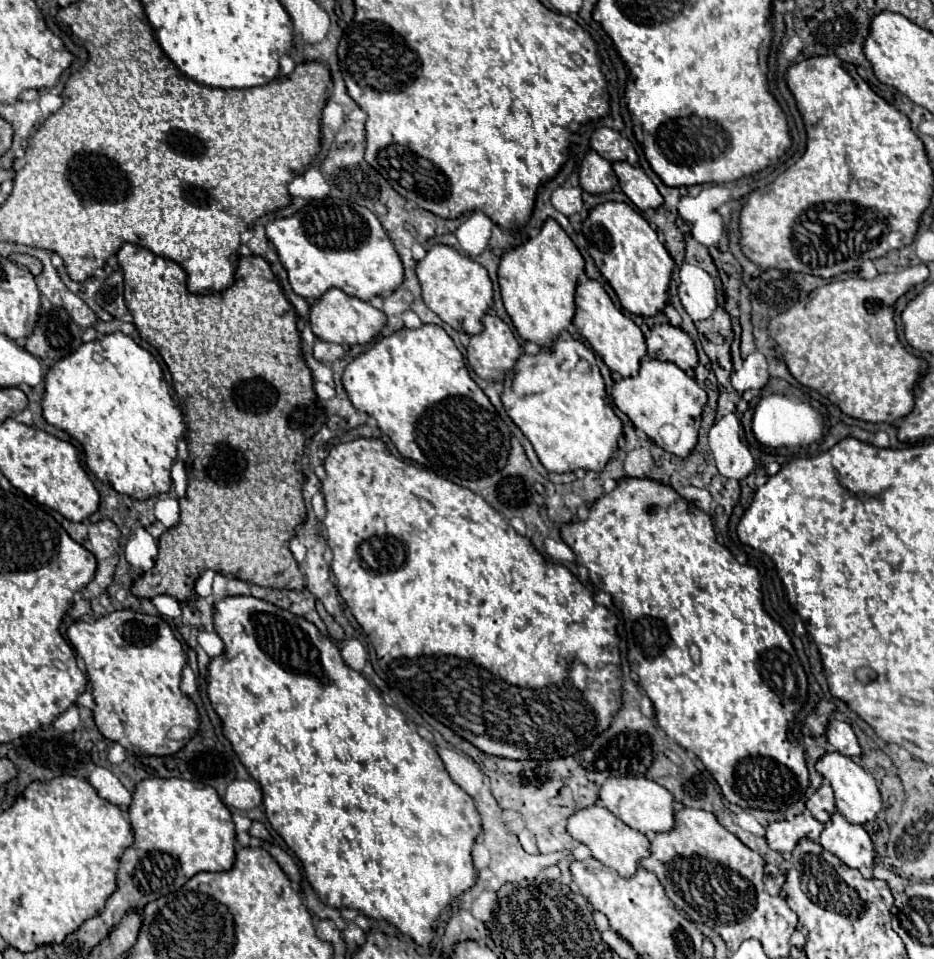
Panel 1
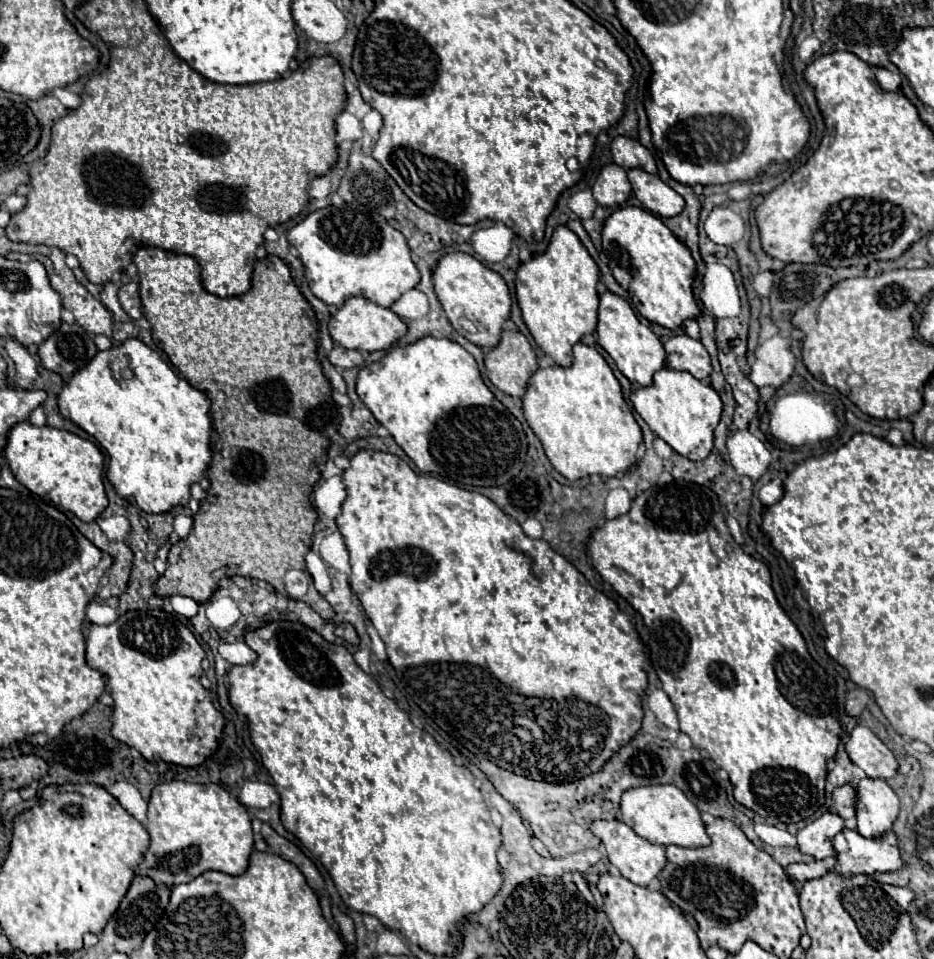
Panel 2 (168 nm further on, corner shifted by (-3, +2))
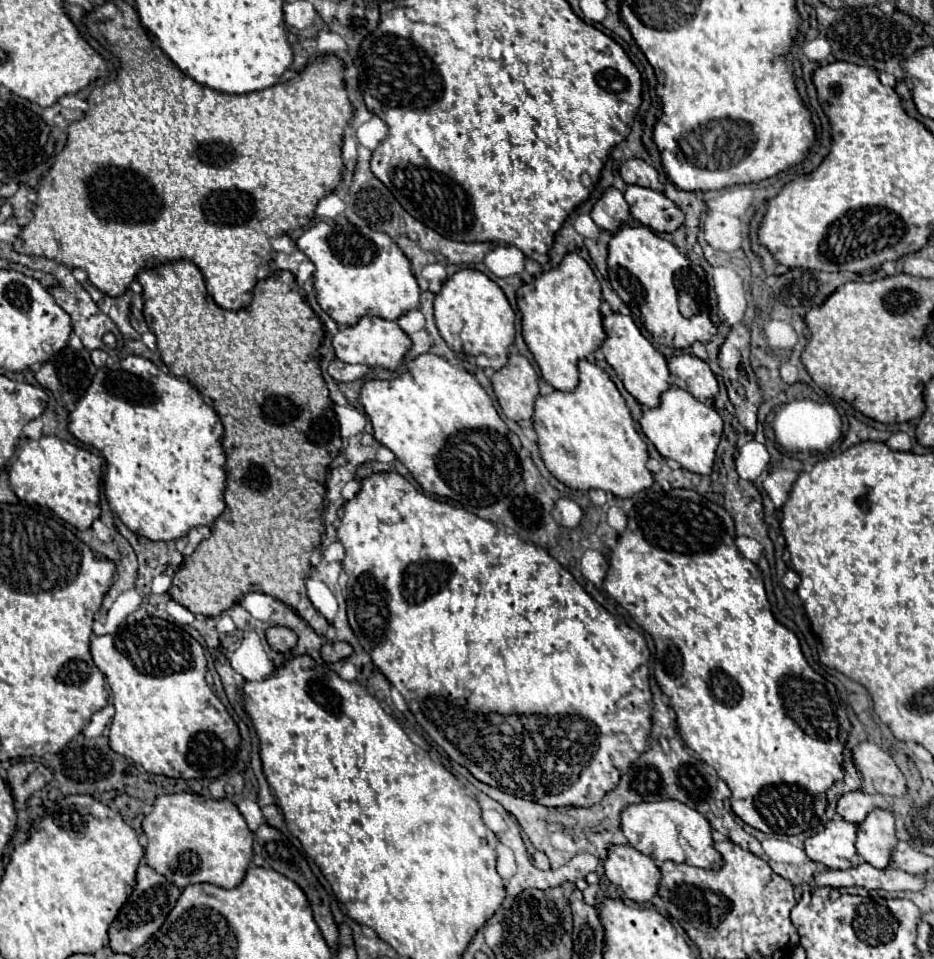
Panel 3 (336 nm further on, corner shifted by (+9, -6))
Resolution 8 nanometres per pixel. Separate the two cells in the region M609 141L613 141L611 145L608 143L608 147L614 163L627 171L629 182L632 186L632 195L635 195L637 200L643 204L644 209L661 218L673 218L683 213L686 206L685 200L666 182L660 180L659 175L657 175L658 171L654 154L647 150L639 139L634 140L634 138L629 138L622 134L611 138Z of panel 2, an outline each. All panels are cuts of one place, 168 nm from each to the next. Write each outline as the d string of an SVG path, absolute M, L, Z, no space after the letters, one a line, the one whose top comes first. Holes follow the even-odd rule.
M622 134L609 141L613 141L611 145L608 143L608 147L614 163L624 168L625 171L641 168L649 174L658 174L654 154L647 150L639 139L634 140Z
M641 168L627 171L632 195L647 211L661 218L673 218L683 213L686 202L680 194L662 182L659 175L649 174Z

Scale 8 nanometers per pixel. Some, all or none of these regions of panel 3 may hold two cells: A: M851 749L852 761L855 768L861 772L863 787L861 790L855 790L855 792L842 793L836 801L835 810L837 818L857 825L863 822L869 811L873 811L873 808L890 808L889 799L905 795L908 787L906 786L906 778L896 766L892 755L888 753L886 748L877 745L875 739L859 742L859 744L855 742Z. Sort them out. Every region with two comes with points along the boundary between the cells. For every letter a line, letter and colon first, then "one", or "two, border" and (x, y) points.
A: two, border (861, 790), (871, 794), (882, 794), (889, 798)

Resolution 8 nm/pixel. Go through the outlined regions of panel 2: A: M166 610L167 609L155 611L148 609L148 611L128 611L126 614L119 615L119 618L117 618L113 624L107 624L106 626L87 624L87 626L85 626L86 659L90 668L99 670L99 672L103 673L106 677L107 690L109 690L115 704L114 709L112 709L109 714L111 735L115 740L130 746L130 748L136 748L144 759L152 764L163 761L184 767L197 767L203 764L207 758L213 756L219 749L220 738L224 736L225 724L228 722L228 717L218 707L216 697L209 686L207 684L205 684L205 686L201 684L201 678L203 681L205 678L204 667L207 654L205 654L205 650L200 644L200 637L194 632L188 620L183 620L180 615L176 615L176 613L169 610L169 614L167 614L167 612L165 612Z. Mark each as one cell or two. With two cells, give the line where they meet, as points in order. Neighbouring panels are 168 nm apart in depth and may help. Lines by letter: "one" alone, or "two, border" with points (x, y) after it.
A: one

